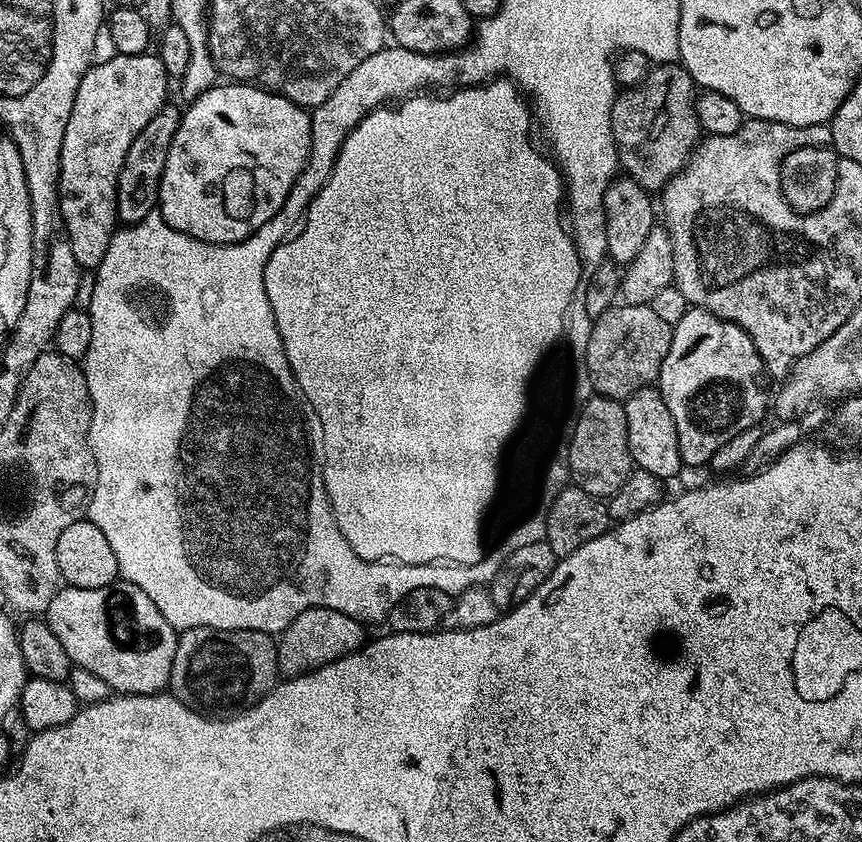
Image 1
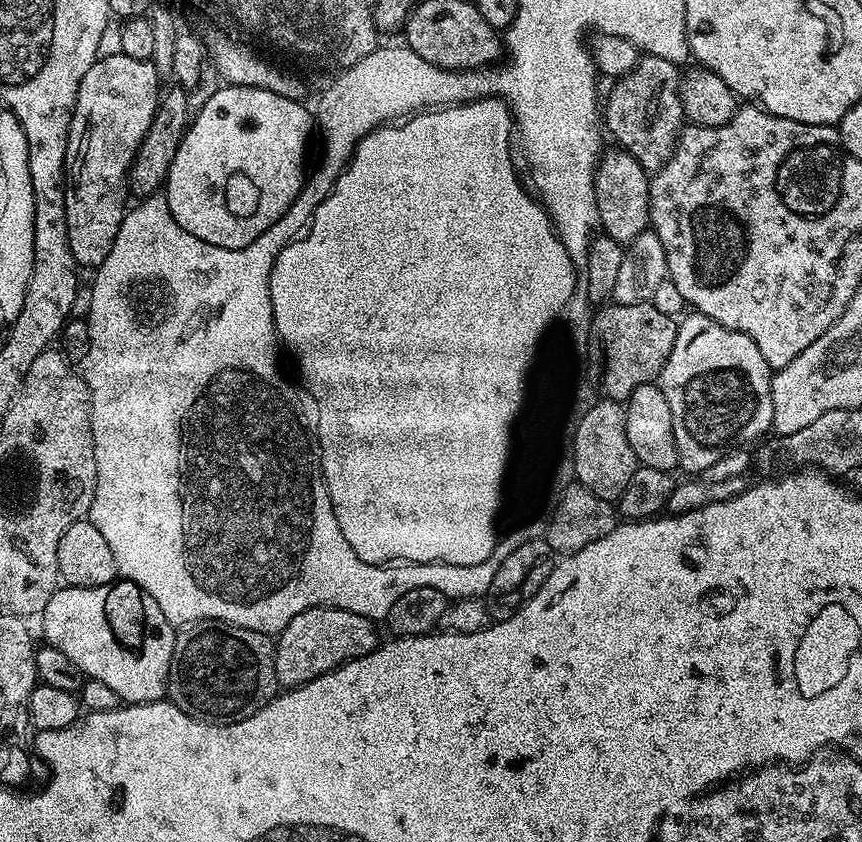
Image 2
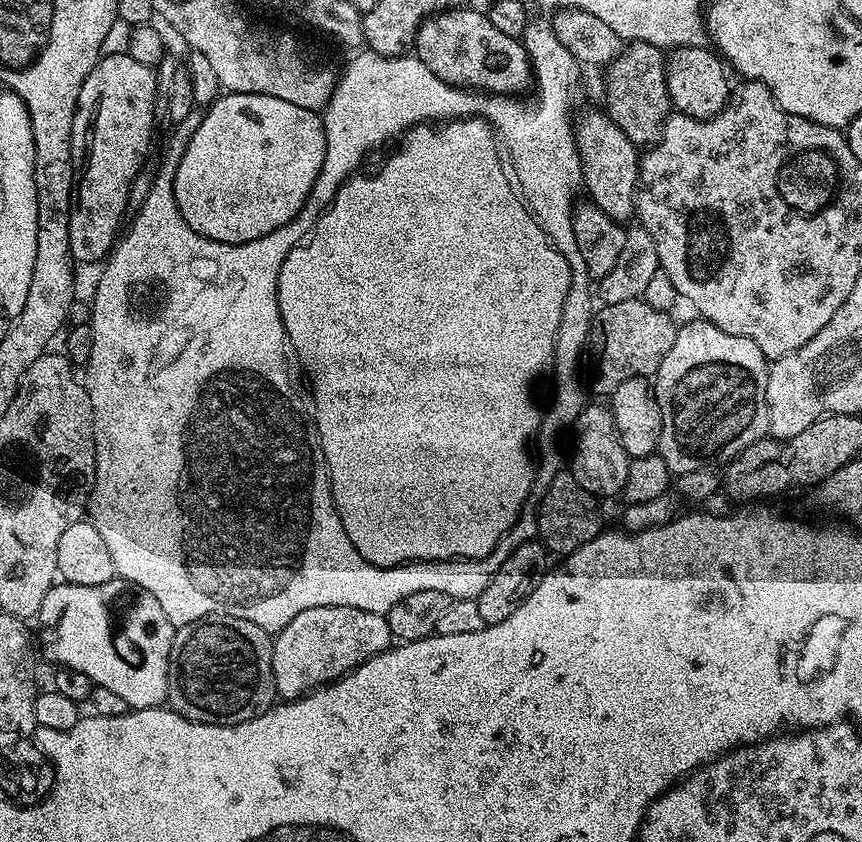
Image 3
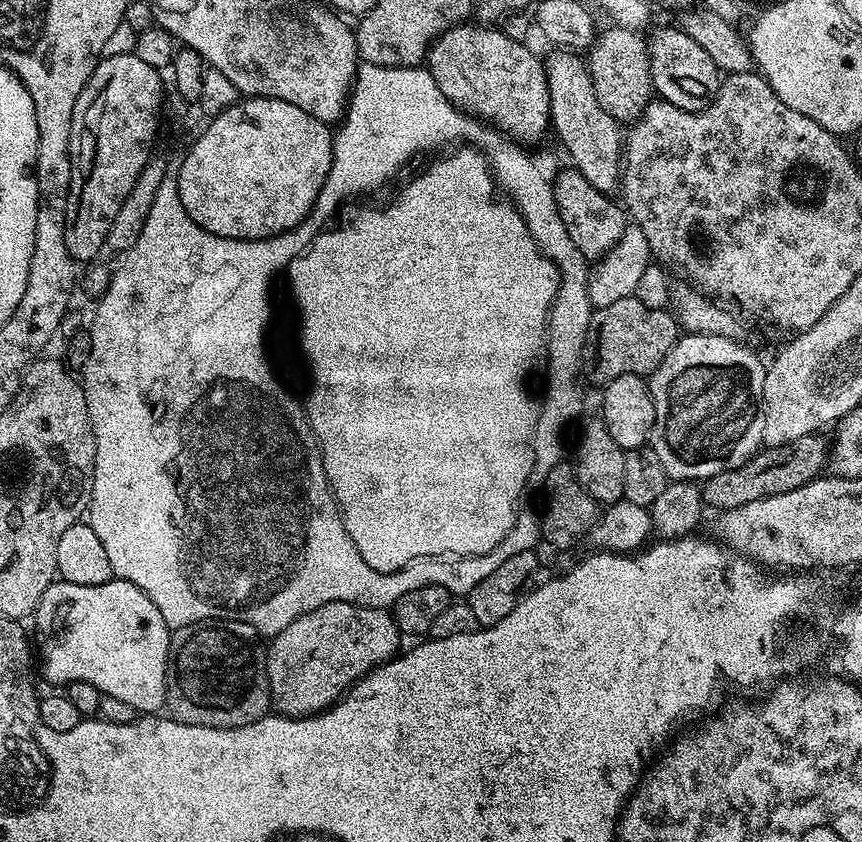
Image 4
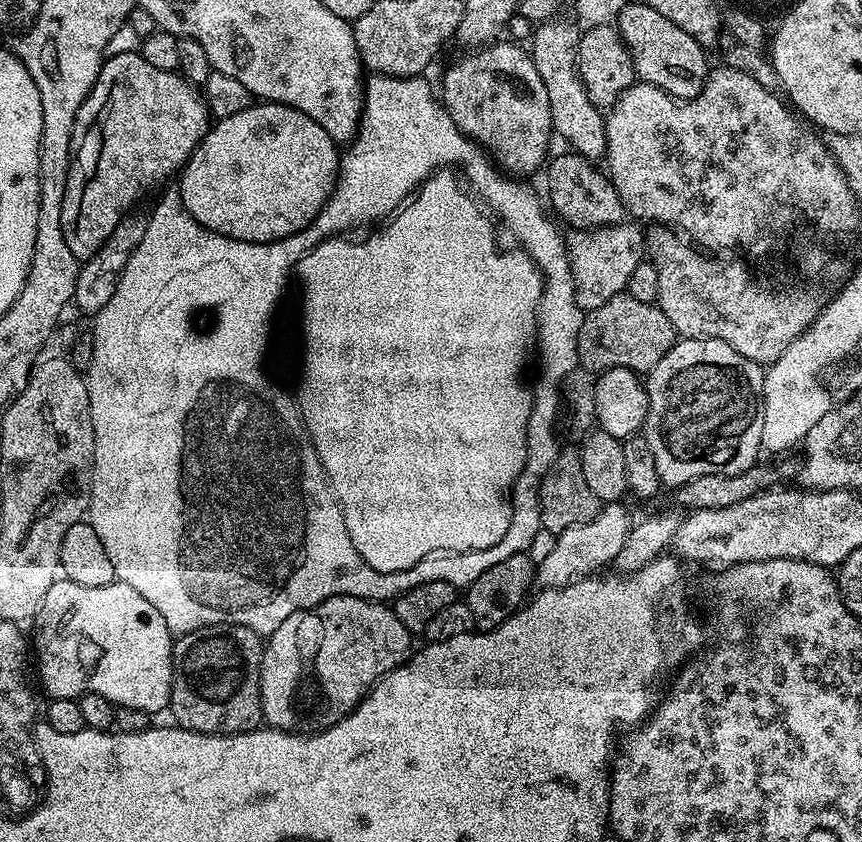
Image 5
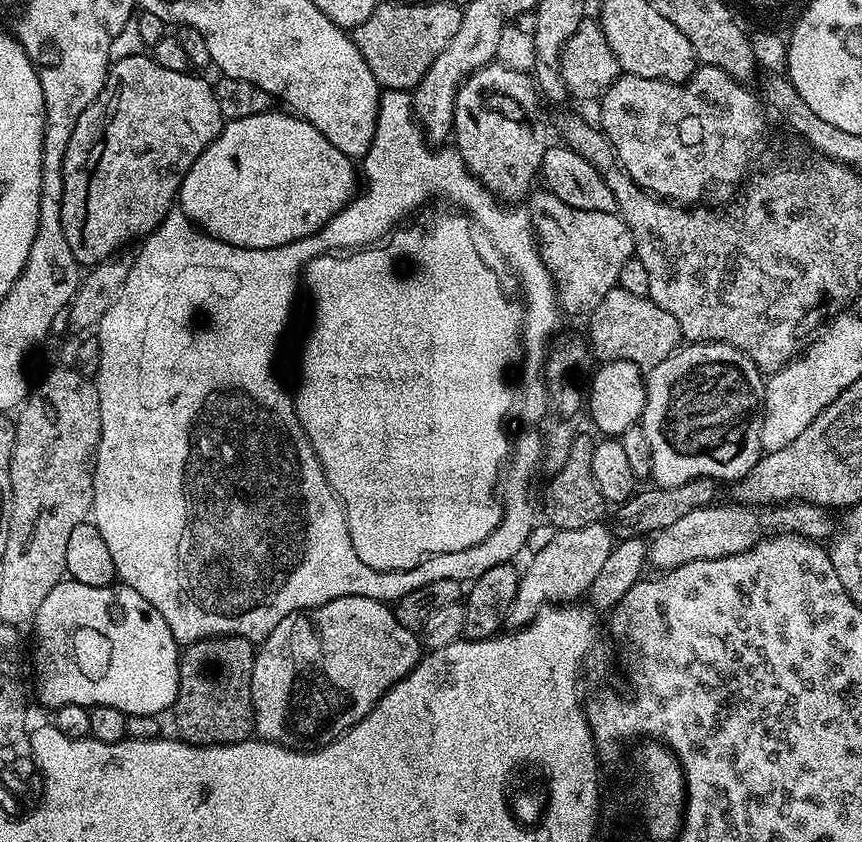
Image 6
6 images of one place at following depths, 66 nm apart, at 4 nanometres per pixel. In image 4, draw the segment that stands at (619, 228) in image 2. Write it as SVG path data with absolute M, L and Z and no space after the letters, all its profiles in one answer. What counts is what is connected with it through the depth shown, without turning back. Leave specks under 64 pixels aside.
M560 48L552 52L545 59L551 129L570 156L571 165L589 179L592 186L611 195L619 189L622 178L624 134L621 125L600 107L585 61L573 51Z

